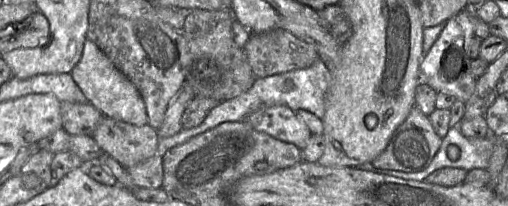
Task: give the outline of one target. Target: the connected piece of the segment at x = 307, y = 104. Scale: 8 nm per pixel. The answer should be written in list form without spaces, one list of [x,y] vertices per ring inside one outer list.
[[[318,58],[310,67],[281,74],[255,79],[253,85],[243,94],[231,100],[220,102],[214,107],[203,122],[190,129],[183,129],[175,135],[160,139],[158,153],[187,142],[192,137],[202,134],[221,123],[242,121],[252,112],[265,106],[285,105],[293,111],[307,110],[318,118],[325,114],[326,94],[329,86],[329,71]]]

